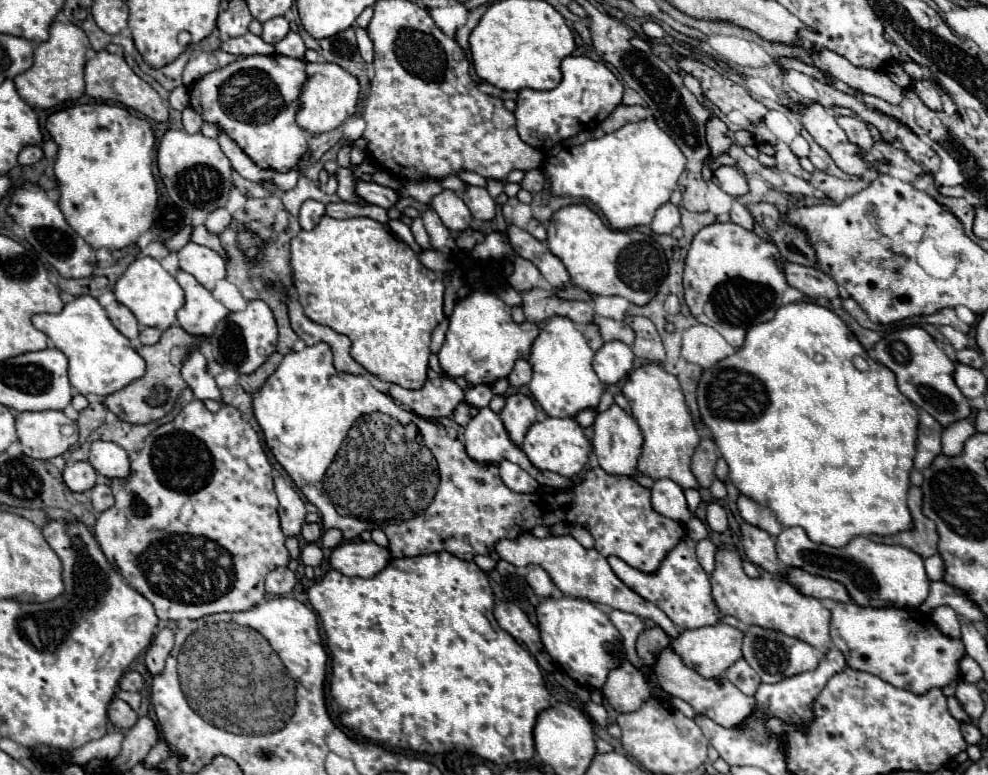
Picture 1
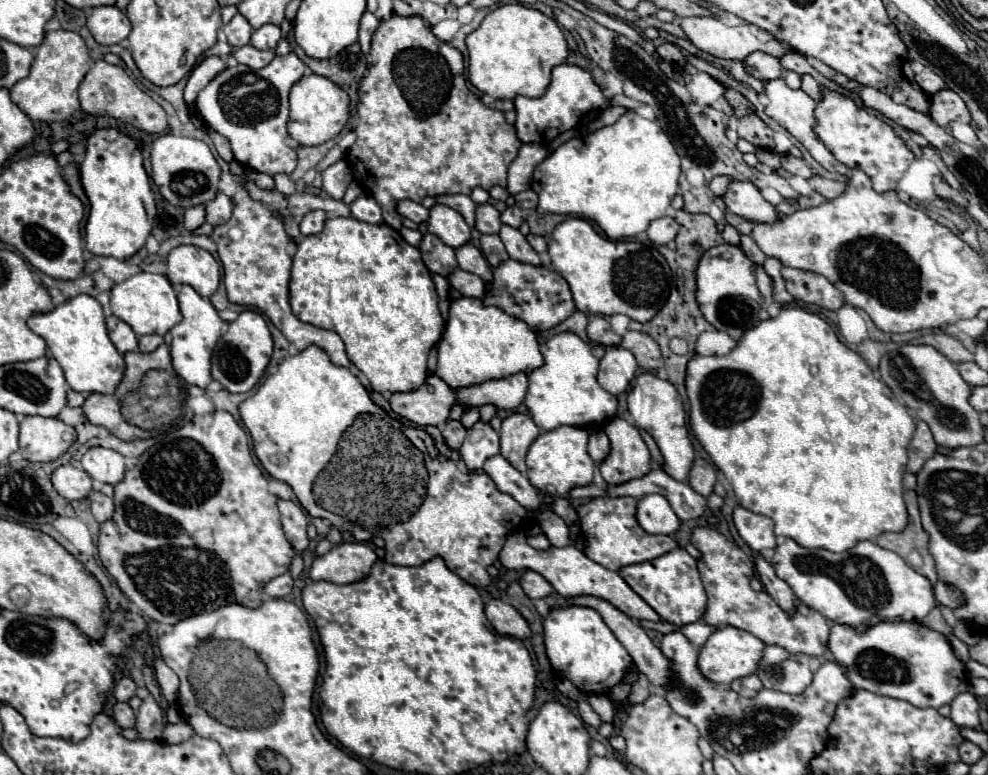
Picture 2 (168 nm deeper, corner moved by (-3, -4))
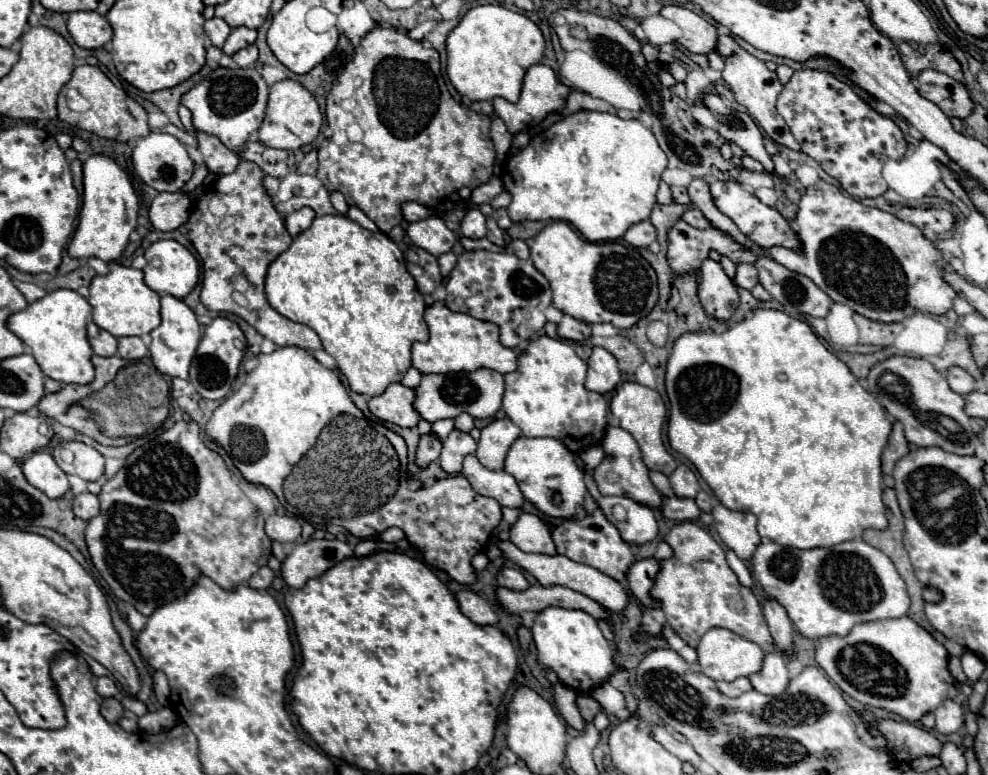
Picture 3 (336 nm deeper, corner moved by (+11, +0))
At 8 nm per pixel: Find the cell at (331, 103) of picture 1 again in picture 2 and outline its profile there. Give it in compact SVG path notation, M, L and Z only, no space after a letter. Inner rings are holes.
M308 74L300 82L296 82L290 90L290 120L288 132L302 146L318 146L326 140L338 136L350 118L350 96L338 88L326 76Z

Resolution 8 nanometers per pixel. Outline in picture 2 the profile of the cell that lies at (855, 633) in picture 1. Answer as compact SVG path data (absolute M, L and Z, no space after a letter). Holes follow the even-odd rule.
M882 622L866 628L866 632L854 632L854 628L846 628L846 624L832 624L828 650L832 652L832 658L846 670L846 676L850 678L854 688L864 688L874 694L900 698L918 708L940 708L944 704L950 704L954 696L970 688L966 678L966 666L954 656L948 638L924 626L922 622Z

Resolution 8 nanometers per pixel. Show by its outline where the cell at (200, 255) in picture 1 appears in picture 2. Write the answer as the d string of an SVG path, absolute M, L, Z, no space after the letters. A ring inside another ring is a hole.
M178 246L168 254L168 280L190 284L200 296L210 298L220 284L220 266L214 256L196 246Z

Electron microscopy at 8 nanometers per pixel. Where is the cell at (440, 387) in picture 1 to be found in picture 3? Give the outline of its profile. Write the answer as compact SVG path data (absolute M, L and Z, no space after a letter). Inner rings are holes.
M394 382L384 390L384 394L370 398L368 408L376 418L384 422L392 422L402 428L416 428L420 416L414 410L412 402L414 390L402 386L400 382Z

